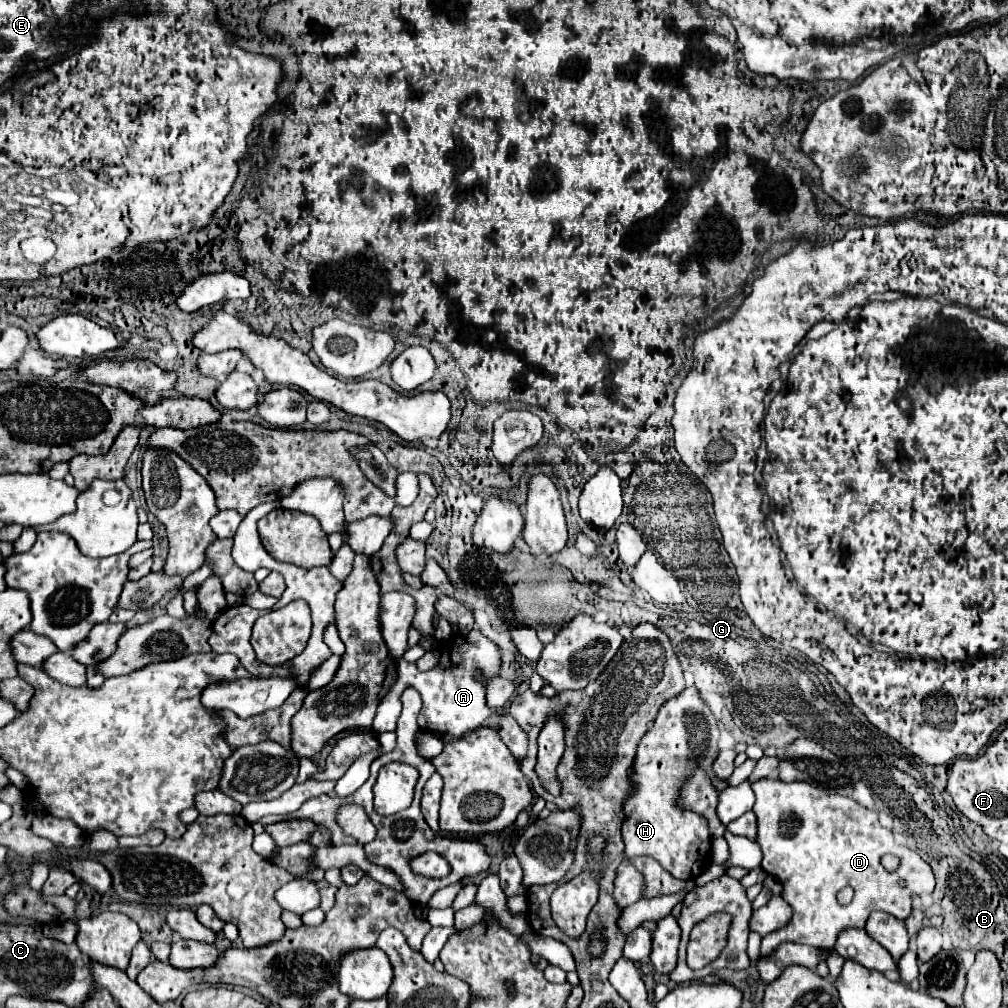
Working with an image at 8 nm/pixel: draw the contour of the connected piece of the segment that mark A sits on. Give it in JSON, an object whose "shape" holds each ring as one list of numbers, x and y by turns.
{"shape":[[468,632,464,636,454,636,452,640,444,642,440,648,440,664,434,666,432,670,420,672,414,664,408,664,404,658,398,660,398,678,394,686,388,690,388,694,382,698,376,715,372,730,376,734,382,732,392,732,396,730,396,720,399,718,399,698,400,694,412,686,414,690,421,692,423,702,418,724,422,730,434,732,434,734,446,734,452,738,462,738,468,732,474,732,484,726,484,720,490,716,498,716,500,720,500,738,508,746,508,750,514,754,516,762,522,764,522,758,526,756,528,750,528,738,526,732,510,718,510,712,504,708,490,708,486,702,486,684,482,680,476,680,476,672,480,670,484,680,492,680,500,676,502,668,502,658,500,658,500,648,496,642,488,640,486,636,480,636,478,632]]}

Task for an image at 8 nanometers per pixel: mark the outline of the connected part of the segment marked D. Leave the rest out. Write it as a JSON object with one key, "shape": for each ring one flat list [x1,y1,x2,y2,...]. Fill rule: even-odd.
{"shape":[[762,778,762,780,758,780,758,782,752,784,752,790,754,790,754,794,756,794,754,814,756,814,756,818,758,818,758,838,756,838,756,842,760,844,762,854,764,854,762,868,764,868,768,874,774,874,774,876,782,882,782,886,784,886,782,898,784,898,784,900,792,906,792,910,794,910,792,920,790,920,790,924,788,924,786,928,776,930,776,932,772,932,772,934,768,934,768,936,762,938,762,952,760,952,762,956,772,954,774,948,778,946,778,942,798,942,798,944,808,944,808,946,814,946,814,948,820,948,820,950,832,950,834,944,836,944,838,934,840,934,842,930,846,930,846,928,864,928,864,924,866,924,870,912,882,910,882,912,888,912,888,914,896,916,898,920,904,920,904,918,910,914,910,910,912,910,910,896,912,896,912,894,931,894,932,890,934,890,934,874,932,874,932,868,930,868,916,852,912,852,910,848,898,846,898,844,894,842,892,830,888,830,888,828,884,828,884,826,880,824,878,814,872,812,872,810,868,810,868,808,864,808,864,806,860,806,856,800,826,790,826,802,822,802,822,788,816,788,816,786,808,784,808,782,782,782,782,780,778,780,778,778],[888,852,892,852,894,856,900,858,900,866,898,866,894,872,888,872,888,870,880,864,880,858,882,858,884,854,888,854],[900,880,905,881,905,887,900,888,900,884,898,884],[844,886,852,886,852,888,854,888,854,900,852,900,848,906,840,906,840,904,836,902,836,894,838,894,838,890,844,888]]}

